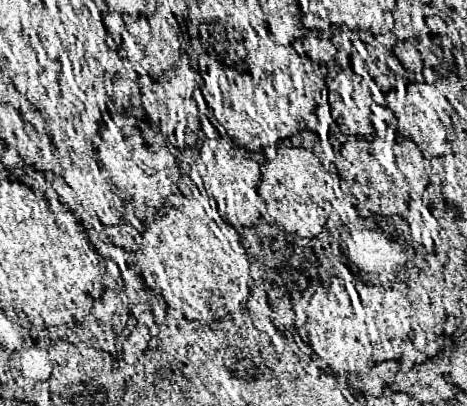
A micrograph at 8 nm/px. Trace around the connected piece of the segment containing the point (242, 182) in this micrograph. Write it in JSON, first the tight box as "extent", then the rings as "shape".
{"extent":[189,137,261,226],"shape":[[[222,137],[206,138],[199,154],[191,162],[189,175],[198,188],[200,186],[205,188],[205,194],[215,200],[217,210],[221,214],[225,214],[225,218],[233,226],[251,224],[257,218],[255,196],[257,196],[257,182],[261,178],[261,170],[253,160],[236,153],[227,139]]]}

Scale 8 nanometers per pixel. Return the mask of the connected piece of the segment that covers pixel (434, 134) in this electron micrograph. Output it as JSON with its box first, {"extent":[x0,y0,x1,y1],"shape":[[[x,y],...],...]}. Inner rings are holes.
{"extent":[384,77,451,158],"shape":[[[403,77],[396,79],[392,90],[385,94],[384,105],[395,118],[397,133],[403,138],[411,138],[425,158],[443,156],[449,152],[447,130],[451,128],[451,106],[437,84],[431,82],[405,83]]]}

